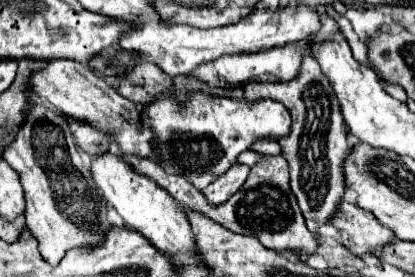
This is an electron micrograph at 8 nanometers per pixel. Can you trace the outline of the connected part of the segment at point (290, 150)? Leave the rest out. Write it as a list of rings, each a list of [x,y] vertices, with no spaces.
[[[312,56],[304,60],[304,68],[300,68],[300,76],[296,76],[296,80],[284,84],[244,86],[244,100],[258,102],[264,98],[284,104],[290,112],[290,132],[276,142],[282,148],[282,156],[288,160],[290,188],[306,218],[306,226],[310,232],[316,232],[318,226],[328,222],[328,216],[332,216],[332,208],[336,208],[344,194],[340,168],[344,166],[344,156],[348,154],[348,126],[342,118],[340,104],[336,100],[330,80],[322,74],[320,64]]]

